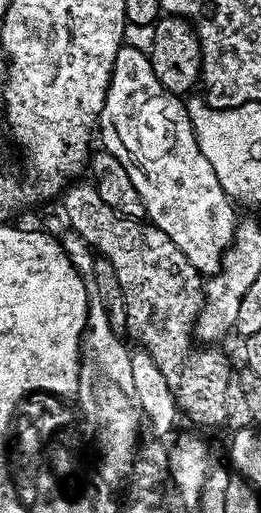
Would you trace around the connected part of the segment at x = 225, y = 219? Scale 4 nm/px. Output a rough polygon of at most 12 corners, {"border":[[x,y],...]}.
{"border":[[122,44],[99,122],[145,217],[218,272],[239,216],[186,102]]}

